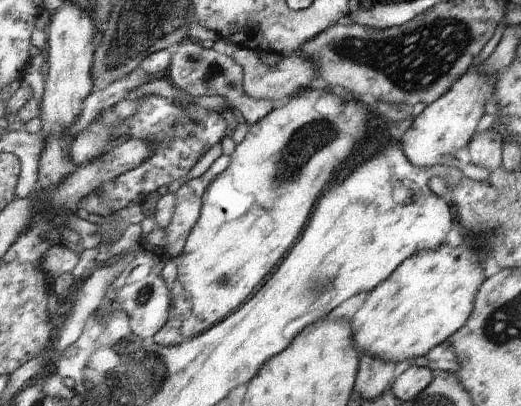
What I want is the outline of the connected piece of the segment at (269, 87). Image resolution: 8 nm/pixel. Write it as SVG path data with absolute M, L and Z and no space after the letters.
M239 47L231 57L238 61L244 69L244 88L251 99L279 101L281 98L287 98L293 93L307 88L309 81L318 75L318 67L315 68L310 60L295 53L284 56L279 63L270 66L259 59L257 50L249 48Z

